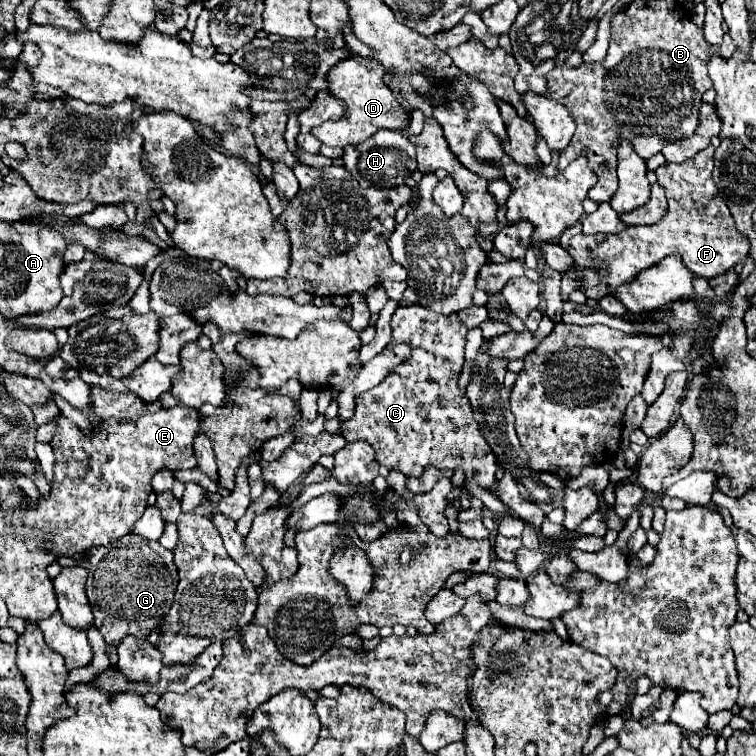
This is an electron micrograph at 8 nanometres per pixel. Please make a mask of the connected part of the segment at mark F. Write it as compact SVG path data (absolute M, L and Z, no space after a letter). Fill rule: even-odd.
M706 147L696 153L692 159L676 165L664 163L656 169L658 183L664 187L668 197L668 213L656 225L644 227L626 227L616 235L574 235L570 239L568 253L576 263L610 263L610 273L620 281L620 285L632 283L640 271L656 265L668 255L678 253L684 259L684 265L704 279L712 279L720 273L726 273L736 263L740 263L748 251L748 237L736 231L732 215L726 203L720 199L718 189L712 181L714 167L714 147Z

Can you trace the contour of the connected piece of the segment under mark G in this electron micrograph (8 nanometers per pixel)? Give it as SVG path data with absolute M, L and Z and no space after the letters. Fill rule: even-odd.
M128 533L112 541L112 545L100 545L86 553L84 561L88 563L88 581L86 595L94 613L94 627L102 633L108 647L118 647L126 635L146 639L164 619L170 609L178 585L178 569L174 565L174 553L164 549L160 541L150 541L142 535Z

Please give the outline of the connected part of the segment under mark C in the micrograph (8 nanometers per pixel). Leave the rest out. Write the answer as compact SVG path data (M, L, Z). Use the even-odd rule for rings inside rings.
M410 305L400 307L392 315L392 345L400 343L400 339L406 339L412 343L412 355L394 369L378 387L360 393L356 397L356 409L354 415L348 421L342 421L342 435L346 443L354 443L358 439L368 441L376 451L376 461L380 465L386 465L388 469L396 469L404 473L406 477L420 479L426 467L436 469L462 469L466 473L468 481L478 483L482 489L492 491L496 487L496 471L498 461L488 443L484 441L480 427L474 419L472 405L468 397L458 389L458 375L464 365L464 345L466 345L466 327L458 321L454 315L442 315L434 313L428 307L422 305Z

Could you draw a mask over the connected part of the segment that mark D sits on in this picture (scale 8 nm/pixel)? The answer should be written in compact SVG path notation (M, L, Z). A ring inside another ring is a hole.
M348 57L346 61L340 61L334 65L328 73L330 79L330 93L334 97L342 99L348 105L348 111L338 119L338 121L328 121L320 127L316 127L312 133L328 147L348 147L348 145L358 145L372 137L380 129L390 129L390 131L406 131L408 127L408 113L404 107L398 103L394 93L382 83L384 71L380 69L380 63L376 59L364 59L364 57Z

